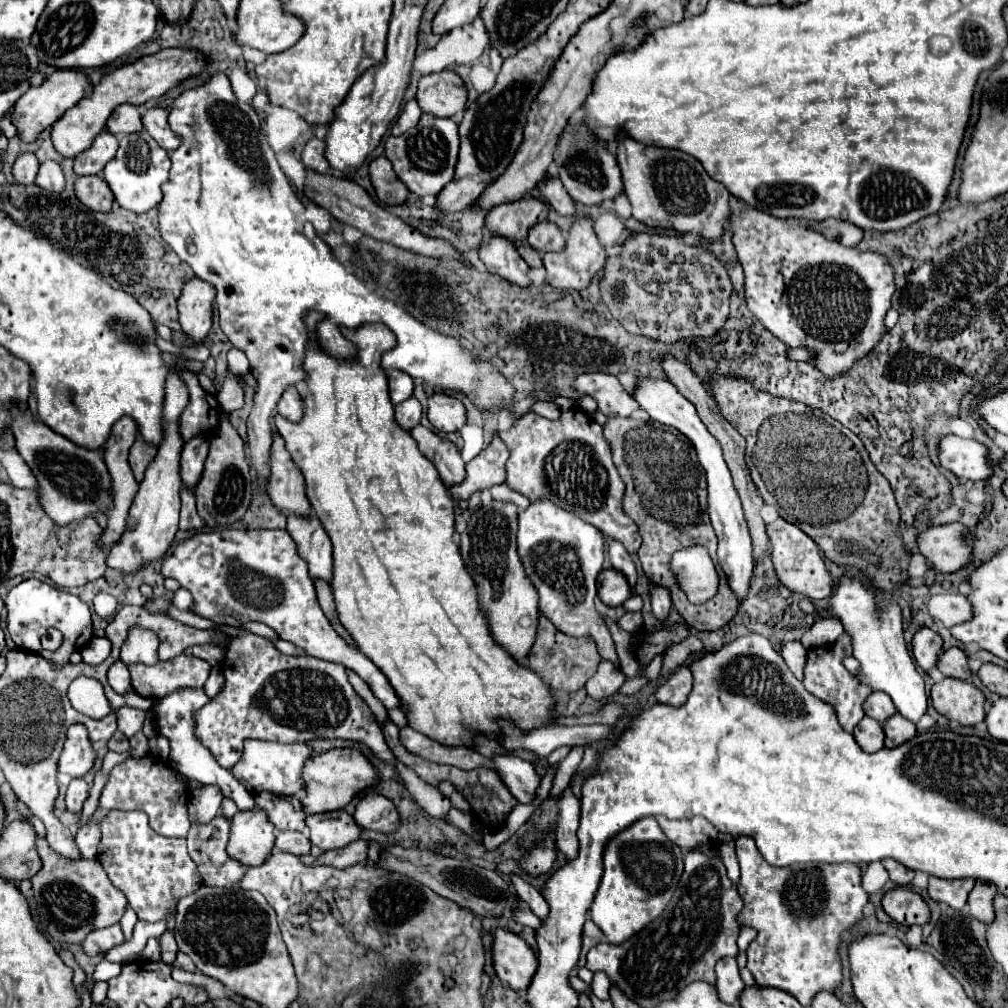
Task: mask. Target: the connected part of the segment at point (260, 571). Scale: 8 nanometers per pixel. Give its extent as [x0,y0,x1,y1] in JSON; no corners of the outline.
[162,529,400,707]

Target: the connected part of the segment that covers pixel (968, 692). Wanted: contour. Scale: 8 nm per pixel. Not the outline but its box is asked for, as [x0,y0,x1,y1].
[930,677,986,727]

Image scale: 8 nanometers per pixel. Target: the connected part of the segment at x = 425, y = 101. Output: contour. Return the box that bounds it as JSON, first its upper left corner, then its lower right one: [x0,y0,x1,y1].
[416,71,468,117]

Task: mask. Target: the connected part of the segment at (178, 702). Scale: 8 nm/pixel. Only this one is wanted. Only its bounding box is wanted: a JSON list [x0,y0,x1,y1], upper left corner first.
[154,687,254,811]

